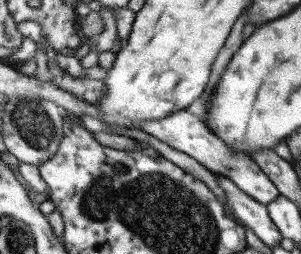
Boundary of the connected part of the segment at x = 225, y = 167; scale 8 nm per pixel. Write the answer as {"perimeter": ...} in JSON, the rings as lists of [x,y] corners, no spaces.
{"perimeter":[[[187,109],[175,112],[172,115],[158,119],[140,121],[142,131],[163,141],[173,149],[188,154],[197,163],[201,163],[207,170],[230,179],[245,195],[265,206],[278,196],[277,188],[269,178],[255,165],[255,162],[245,159],[243,155],[233,155],[231,148],[215,135],[204,116],[194,114]]]}

